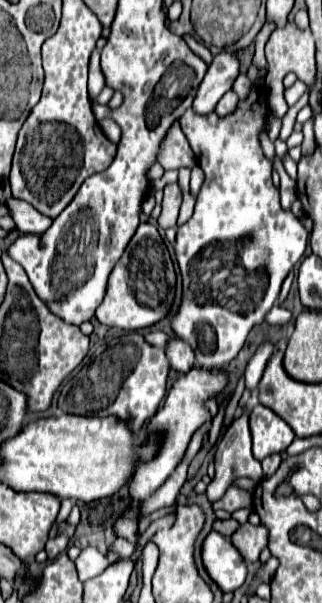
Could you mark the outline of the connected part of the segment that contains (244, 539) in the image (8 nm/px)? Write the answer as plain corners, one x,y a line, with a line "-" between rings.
242,524
232,536
230,536
232,546
236,546
236,550
240,552
240,556
246,562
258,562
260,550
266,548
268,544
268,530
260,524
260,526
252,526
252,524

